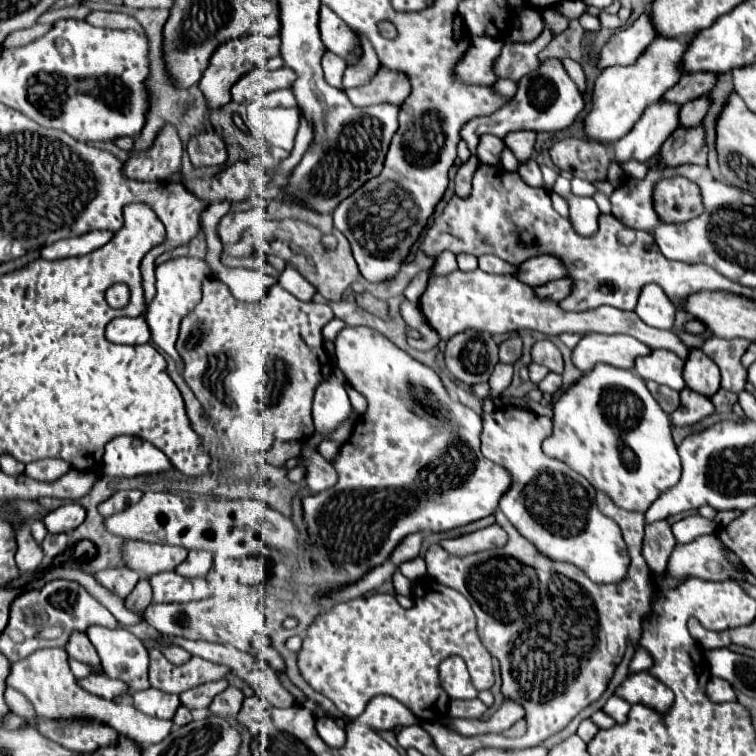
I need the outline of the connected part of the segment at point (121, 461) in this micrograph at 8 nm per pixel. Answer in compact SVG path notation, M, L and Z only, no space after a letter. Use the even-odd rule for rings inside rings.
M115 436L105 444L105 474L109 476L141 476L165 472L171 468L169 458L137 436Z

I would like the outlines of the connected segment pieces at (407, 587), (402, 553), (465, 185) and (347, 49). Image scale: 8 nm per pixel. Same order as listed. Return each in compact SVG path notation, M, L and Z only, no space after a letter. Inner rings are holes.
M397 572L397 576L393 576L393 586L395 586L397 594L411 596L411 582L407 582L407 578L401 572Z
M409 534L405 540L401 540L401 544L393 550L393 556L391 560L399 566L415 556L419 556L419 550L421 550L421 542L423 542L423 534Z
M473 156L459 166L457 170L457 176L455 176L455 194L465 198L471 194L471 180L473 180L473 174L479 166L479 160L473 160Z
M321 6L319 28L321 28L321 40L329 52L335 52L337 56L341 56L347 62L347 66L357 62L351 56L351 50L355 46L359 46L357 36L351 32L351 28L347 24L341 24L341 20L337 20L337 16L333 12L329 12L329 8Z

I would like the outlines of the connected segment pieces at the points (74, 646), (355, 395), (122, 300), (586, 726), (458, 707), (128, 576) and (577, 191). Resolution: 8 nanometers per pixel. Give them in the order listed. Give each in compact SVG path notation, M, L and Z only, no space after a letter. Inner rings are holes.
M81 632L73 634L73 636L69 638L69 644L65 646L65 650L67 650L67 654L69 654L71 658L89 664L89 666L93 668L95 674L103 674L103 668L101 668L101 662L99 662L97 650L93 648L91 640L89 640L85 634L81 634Z
M345 384L345 389L354 410L358 415L363 414L367 408L367 401L365 400L364 396L359 394L359 392L357 392L354 388L351 388L349 384Z
M113 284L113 288L109 288L109 292L107 292L107 300L113 308L125 306L129 300L129 288L125 284Z
M587 718L587 720L583 720L583 722L581 722L581 726L579 726L579 730L577 730L577 734L579 734L585 742L589 742L597 732L599 732L597 724L595 724L593 720L589 720L589 718Z
M451 700L449 704L449 716L453 718L481 718L487 706L479 700Z
M109 568L109 570L101 570L101 572L95 572L93 578L101 586L105 586L113 594L117 594L119 598L125 598L135 588L135 584L139 582L137 572L129 572L129 568Z
M573 178L571 180L571 192L575 196L593 196L597 192L597 188L593 188L593 184L589 184L589 182L583 182L583 180Z

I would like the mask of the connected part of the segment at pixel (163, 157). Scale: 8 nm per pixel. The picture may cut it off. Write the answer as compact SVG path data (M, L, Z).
M165 126L147 152L131 152L123 172L135 180L169 180L181 170L181 140L171 126Z

